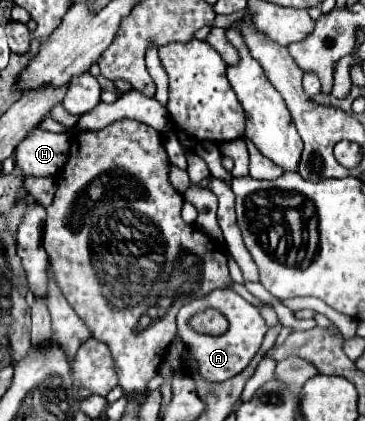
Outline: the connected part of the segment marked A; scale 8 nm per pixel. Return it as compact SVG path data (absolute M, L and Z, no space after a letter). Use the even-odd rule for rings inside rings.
M231 288L229 290L213 290L213 292L209 292L207 298L191 300L185 306L181 306L181 310L177 314L177 336L183 340L187 350L193 354L193 358L197 362L197 372L207 382L225 382L225 380L237 376L239 372L243 372L249 366L249 362L255 358L255 354L259 352L265 334L267 334L267 324L261 318L259 310L255 306L251 306L247 300L243 300ZM205 308L217 308L219 312L223 312L227 316L229 330L221 338L207 338L207 336L195 334L191 330L189 318L195 312L205 310Z

